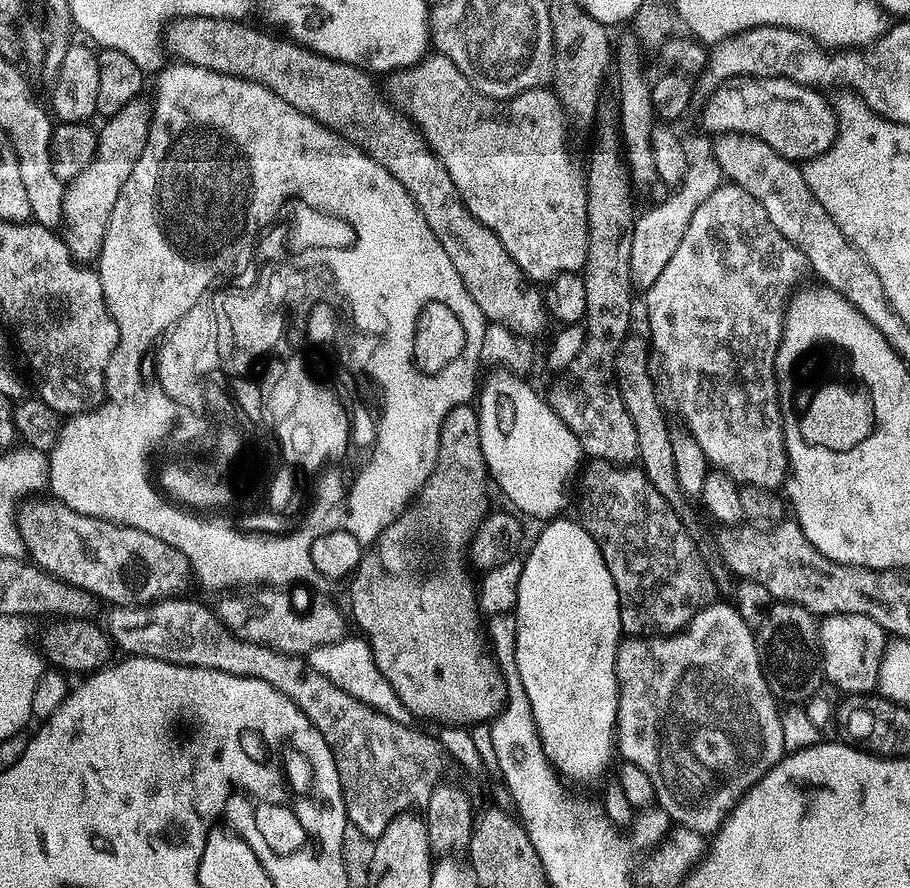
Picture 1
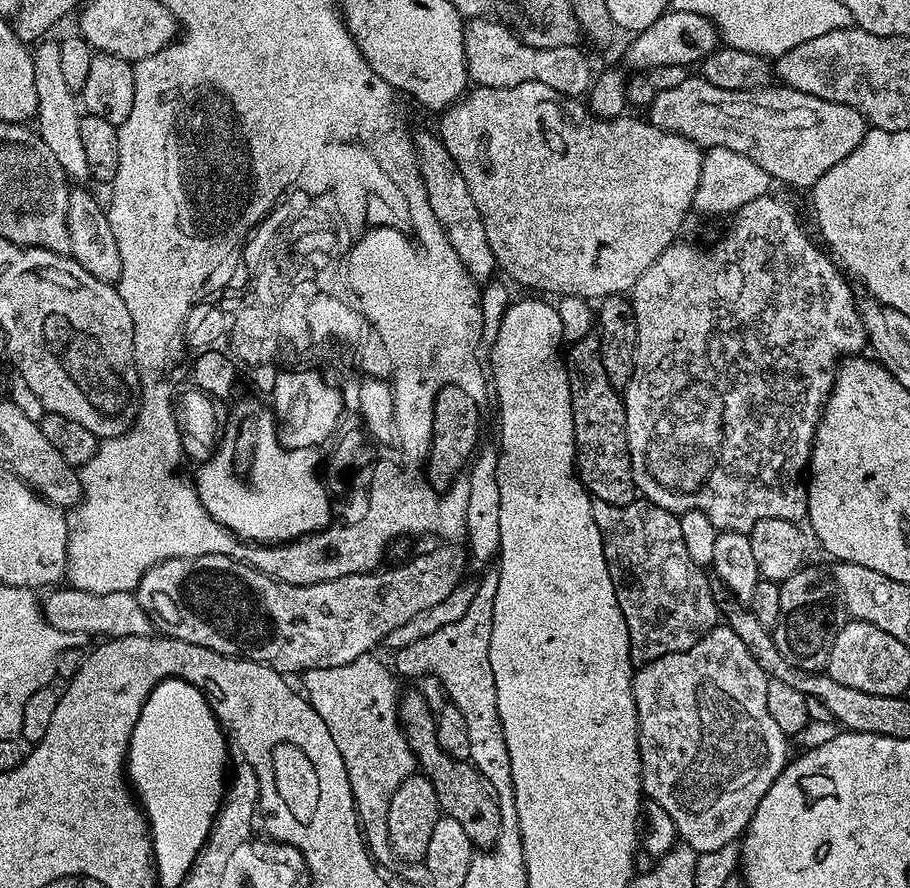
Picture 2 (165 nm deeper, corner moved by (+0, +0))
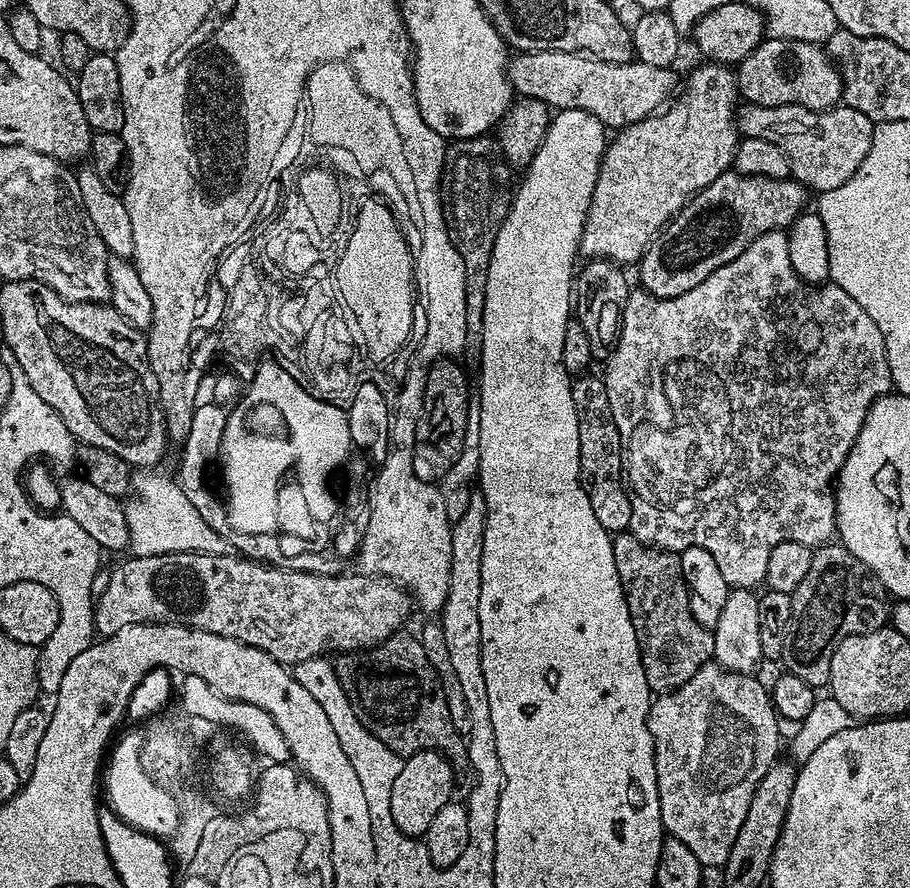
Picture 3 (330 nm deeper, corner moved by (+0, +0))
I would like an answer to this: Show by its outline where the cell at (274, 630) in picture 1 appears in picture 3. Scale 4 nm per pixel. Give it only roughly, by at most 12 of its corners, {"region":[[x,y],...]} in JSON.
{"region":[[240,554],[127,559],[101,637],[181,624],[291,666],[401,631],[408,589]]}

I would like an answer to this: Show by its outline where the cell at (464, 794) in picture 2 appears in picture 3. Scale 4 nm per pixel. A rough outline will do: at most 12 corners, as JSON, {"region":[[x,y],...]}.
{"region":[[401,630],[337,655],[358,722],[402,758],[468,745],[440,676]]}

